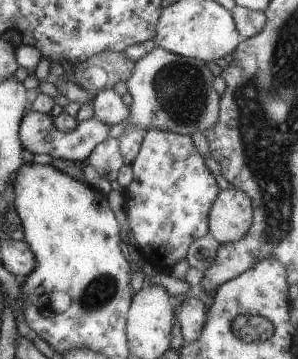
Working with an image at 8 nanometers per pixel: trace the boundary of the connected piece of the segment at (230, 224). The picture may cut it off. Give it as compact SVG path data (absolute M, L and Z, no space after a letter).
M232 185L219 191L209 211L209 234L218 243L242 239L252 222L252 202L245 191Z

